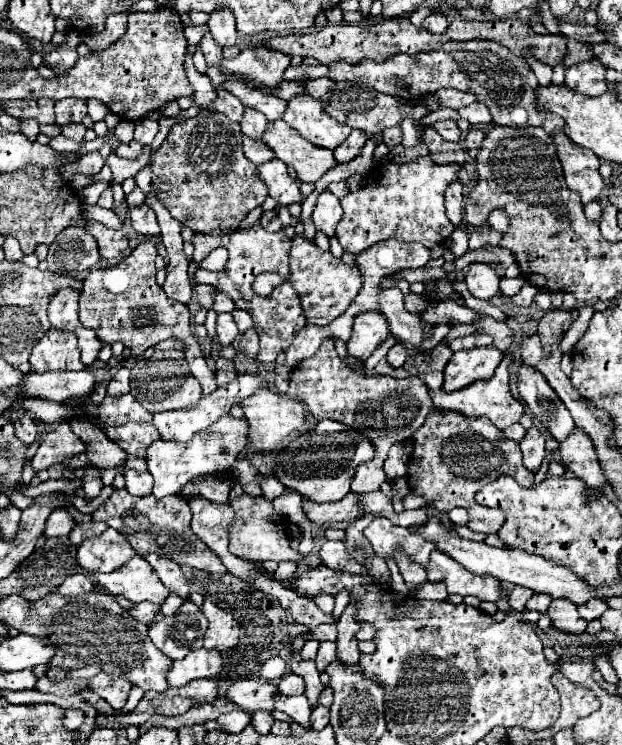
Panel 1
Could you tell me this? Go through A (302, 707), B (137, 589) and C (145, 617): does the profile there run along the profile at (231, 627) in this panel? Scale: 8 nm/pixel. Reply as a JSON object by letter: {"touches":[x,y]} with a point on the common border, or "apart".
{"A":"apart","B":"apart","C":"apart"}

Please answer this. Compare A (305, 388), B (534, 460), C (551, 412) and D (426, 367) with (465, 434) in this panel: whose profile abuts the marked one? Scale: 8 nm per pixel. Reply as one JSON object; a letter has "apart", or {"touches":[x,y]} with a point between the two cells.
{"A":{"touches":[421,424]},"B":{"touches":[522,460]},"C":"apart","D":"apart"}

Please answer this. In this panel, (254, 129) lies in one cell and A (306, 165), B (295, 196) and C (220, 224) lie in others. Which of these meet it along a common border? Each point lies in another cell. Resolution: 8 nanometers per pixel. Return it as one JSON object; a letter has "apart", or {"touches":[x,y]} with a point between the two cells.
{"A":{"touches":[264,131]},"B":"apart","C":{"touches":[240,129]}}

